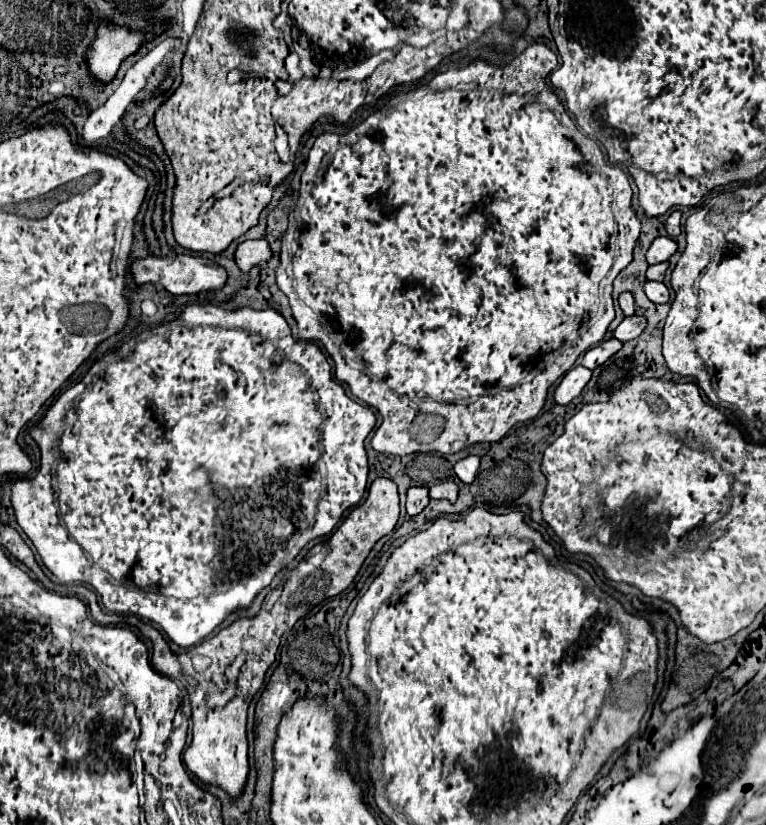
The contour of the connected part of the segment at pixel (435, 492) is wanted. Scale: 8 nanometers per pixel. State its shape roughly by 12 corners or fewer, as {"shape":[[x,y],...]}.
{"shape":[[440,482],[430,488],[432,500],[454,502],[456,482]]}

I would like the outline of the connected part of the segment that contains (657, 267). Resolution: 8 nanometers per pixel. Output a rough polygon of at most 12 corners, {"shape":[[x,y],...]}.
{"shape":[[668,262],[654,264],[646,270],[646,280],[664,280]]}

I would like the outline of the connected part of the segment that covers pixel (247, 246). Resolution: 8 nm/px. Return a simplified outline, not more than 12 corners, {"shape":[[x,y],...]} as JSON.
{"shape":[[264,238],[246,240],[234,252],[242,272],[268,262],[272,250]]}

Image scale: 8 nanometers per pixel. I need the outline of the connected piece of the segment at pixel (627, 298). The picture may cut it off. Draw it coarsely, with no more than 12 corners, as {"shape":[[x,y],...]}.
{"shape":[[630,292],[620,294],[618,304],[624,316],[634,314],[634,298]]}

